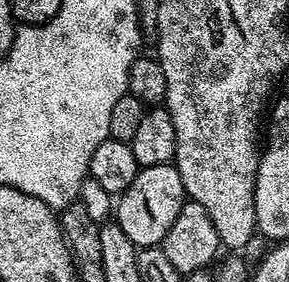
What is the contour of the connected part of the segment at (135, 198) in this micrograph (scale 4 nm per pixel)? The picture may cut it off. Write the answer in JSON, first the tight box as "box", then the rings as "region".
{"box":[115,163,186,249],"region":[[[172,163],[147,166],[141,168],[135,182],[120,193],[115,204],[115,222],[138,249],[155,248],[164,241],[167,230],[171,230],[175,218],[179,218],[179,210],[186,202],[183,178],[179,178],[176,166]]]}

